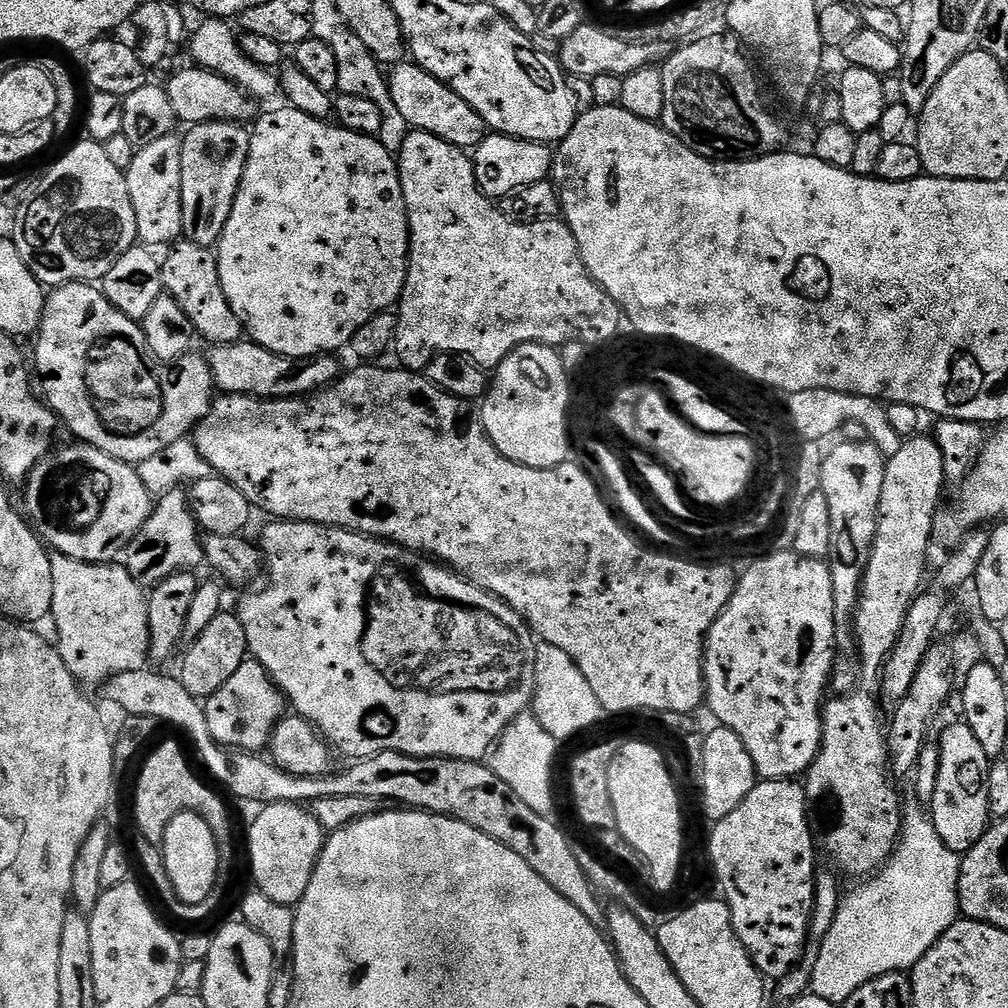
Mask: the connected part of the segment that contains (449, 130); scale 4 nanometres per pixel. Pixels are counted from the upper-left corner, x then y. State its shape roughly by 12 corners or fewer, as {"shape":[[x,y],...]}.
{"shape":[[415,62],[386,83],[409,129],[475,150],[486,135],[474,106]]}

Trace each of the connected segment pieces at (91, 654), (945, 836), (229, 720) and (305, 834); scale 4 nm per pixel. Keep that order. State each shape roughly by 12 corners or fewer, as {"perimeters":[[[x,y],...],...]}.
{"perimeters":[[[52,552],[66,670],[103,685],[149,663],[146,592],[123,563]],[[968,724],[938,738],[930,815],[950,850],[990,826],[991,759]],[[251,658],[203,701],[219,744],[269,747],[283,692]],[[265,804],[248,828],[255,891],[289,906],[326,833],[307,807]]]}

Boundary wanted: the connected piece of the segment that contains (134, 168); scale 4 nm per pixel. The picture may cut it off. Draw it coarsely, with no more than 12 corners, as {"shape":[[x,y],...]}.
{"shape":[[182,146],[137,148],[127,170],[144,246],[183,237]]}

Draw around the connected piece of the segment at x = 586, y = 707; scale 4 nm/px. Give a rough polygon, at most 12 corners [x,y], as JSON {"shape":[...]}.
{"shape":[[564,650],[533,651],[530,708],[564,742],[604,711]]}

